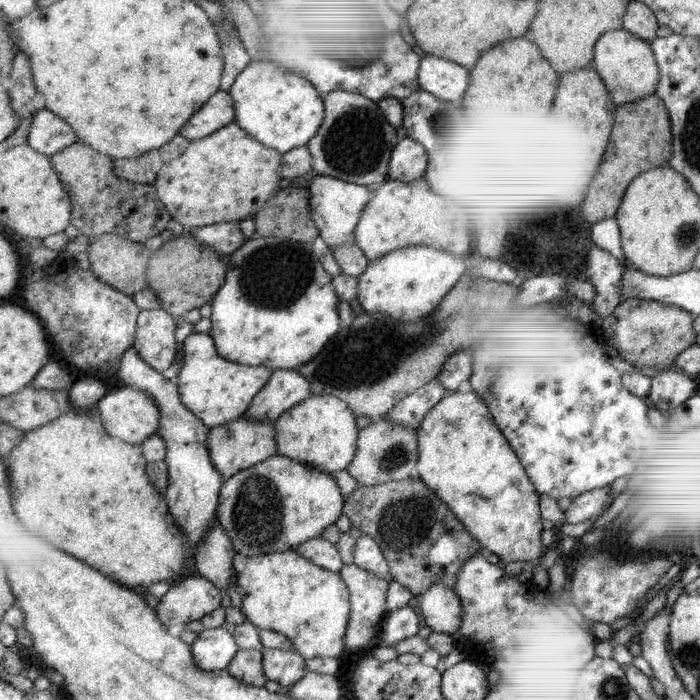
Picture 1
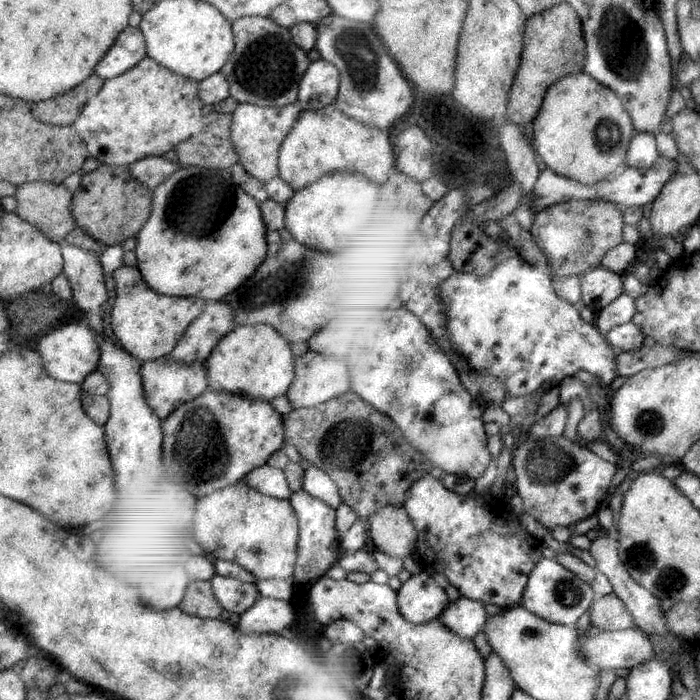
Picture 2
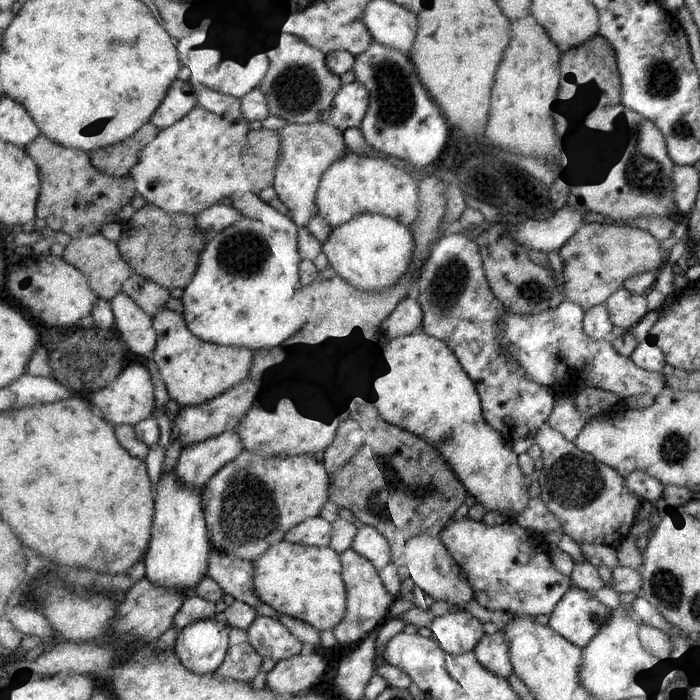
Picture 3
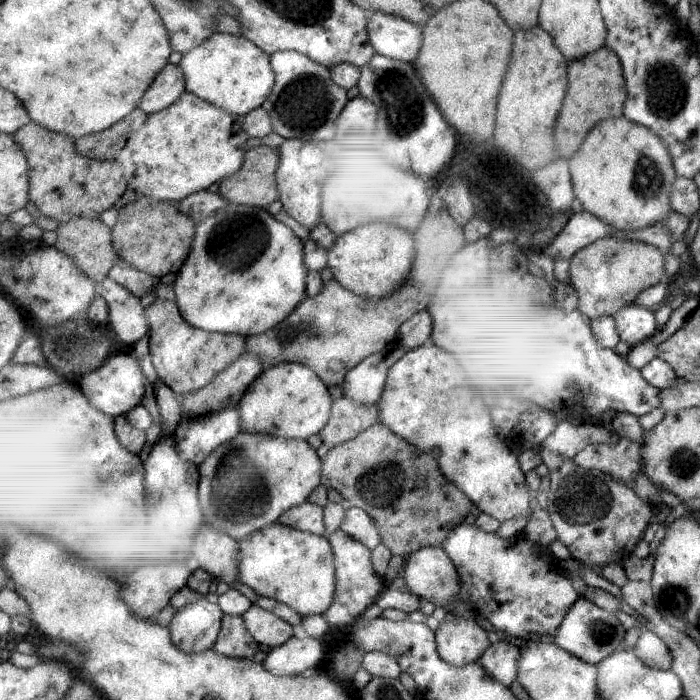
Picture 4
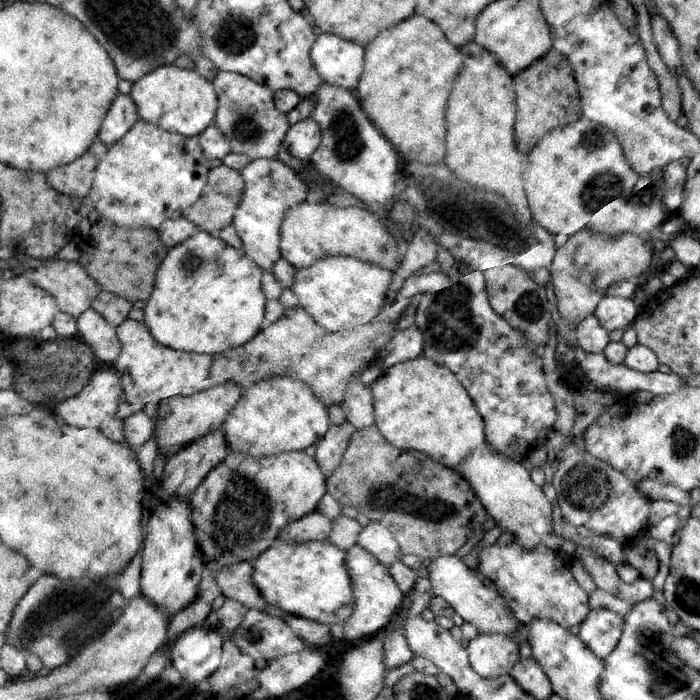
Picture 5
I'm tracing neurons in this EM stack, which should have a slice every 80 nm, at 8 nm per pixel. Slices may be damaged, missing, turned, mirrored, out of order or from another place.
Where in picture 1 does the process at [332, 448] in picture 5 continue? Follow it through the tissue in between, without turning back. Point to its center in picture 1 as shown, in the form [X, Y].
[388, 452]

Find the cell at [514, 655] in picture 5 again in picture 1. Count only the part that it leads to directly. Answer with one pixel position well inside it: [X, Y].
[467, 683]

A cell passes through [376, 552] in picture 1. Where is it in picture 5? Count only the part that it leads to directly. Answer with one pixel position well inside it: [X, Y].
[379, 540]

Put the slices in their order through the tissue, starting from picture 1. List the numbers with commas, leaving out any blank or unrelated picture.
1, 2, 4, 3, 5

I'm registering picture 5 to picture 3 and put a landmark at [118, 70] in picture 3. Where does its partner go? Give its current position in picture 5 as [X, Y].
[57, 86]

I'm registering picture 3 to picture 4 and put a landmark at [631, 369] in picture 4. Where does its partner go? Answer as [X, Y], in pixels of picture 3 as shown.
[624, 354]

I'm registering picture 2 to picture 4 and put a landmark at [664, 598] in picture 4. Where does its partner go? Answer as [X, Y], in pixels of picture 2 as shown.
[629, 559]

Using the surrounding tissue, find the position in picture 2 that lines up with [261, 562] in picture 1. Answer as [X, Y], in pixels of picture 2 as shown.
[206, 492]

